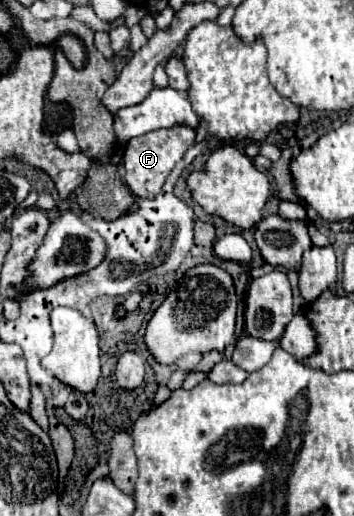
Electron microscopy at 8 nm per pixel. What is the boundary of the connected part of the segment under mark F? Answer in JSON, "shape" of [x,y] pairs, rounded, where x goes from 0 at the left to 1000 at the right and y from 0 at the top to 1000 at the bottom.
{"shape":[[[489,244],[489,248],[455,248],[432,252],[421,260],[370,267],[353,279],[347,295],[347,314],[353,314],[353,353],[370,364],[370,372],[393,384],[438,384],[455,372],[455,360],[477,333],[494,326],[494,318],[523,302],[523,295],[545,283],[551,275],[551,252],[534,252],[528,244]]]}

